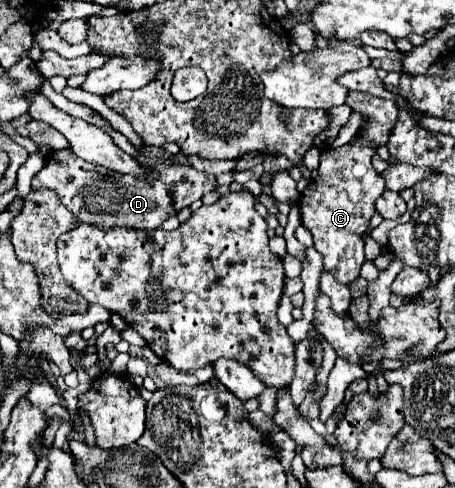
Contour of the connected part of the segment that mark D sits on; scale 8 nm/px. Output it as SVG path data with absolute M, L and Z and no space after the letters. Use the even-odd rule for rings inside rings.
M144 148L140 150L138 162L148 166L148 176L124 176L114 174L112 170L88 164L80 160L72 150L52 152L46 166L34 176L32 188L50 188L54 190L62 204L78 216L80 222L94 224L98 228L108 226L124 226L124 228L138 228L138 230L154 230L160 228L164 220L176 216L182 208L190 206L192 202L200 200L206 192L216 188L216 178L208 172L198 172L190 166L172 164L168 152L162 148ZM104 212L104 214L94 214ZM118 212L118 216L112 216Z

